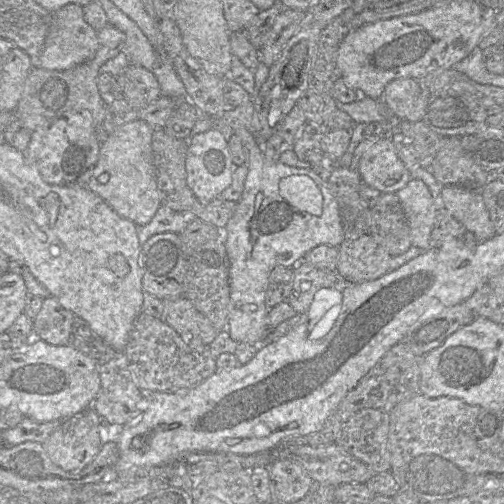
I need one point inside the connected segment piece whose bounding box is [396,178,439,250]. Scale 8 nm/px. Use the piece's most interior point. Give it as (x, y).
(420, 209)

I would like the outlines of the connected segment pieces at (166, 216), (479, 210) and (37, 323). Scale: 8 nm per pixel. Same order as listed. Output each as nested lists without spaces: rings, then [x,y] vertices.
[[[160,205],[149,223],[136,225],[139,242],[142,245],[158,233],[180,233],[195,219],[197,219],[196,215],[190,211],[174,211],[167,206]]]
[[[444,186],[440,204],[460,221],[467,231],[474,233],[479,241],[488,240],[496,235],[480,191],[462,186]]]
[[[46,297],[41,310],[33,319],[33,333],[51,345],[70,345],[74,316],[56,297]]]

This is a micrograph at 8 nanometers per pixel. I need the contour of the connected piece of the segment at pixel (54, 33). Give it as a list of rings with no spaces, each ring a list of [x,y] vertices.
[[[68,4],[53,12],[48,36],[42,50],[39,67],[51,71],[64,71],[94,58],[99,47],[97,32],[85,21],[83,7]]]

